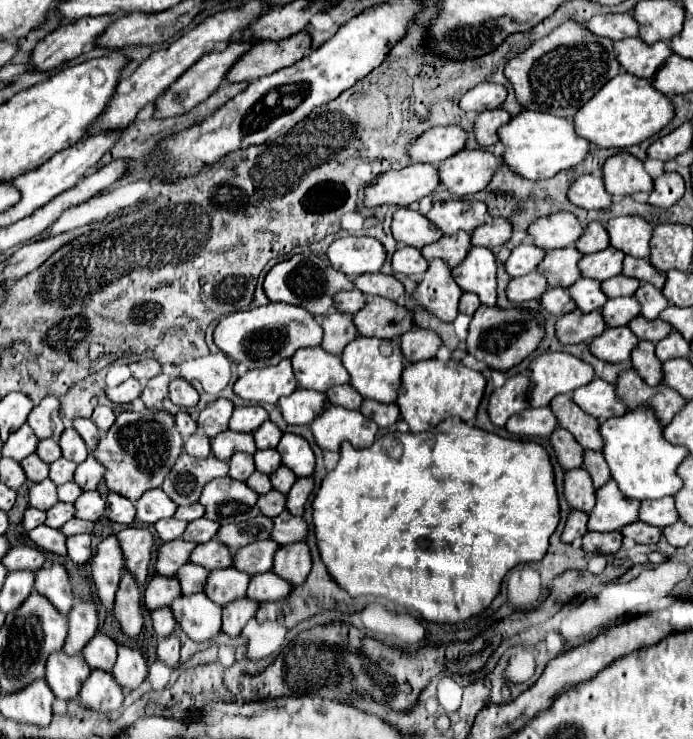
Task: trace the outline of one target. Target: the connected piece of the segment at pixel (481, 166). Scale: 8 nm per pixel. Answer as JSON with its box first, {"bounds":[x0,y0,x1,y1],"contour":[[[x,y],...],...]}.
{"bounds":[438,148,502,196],"contour":[[[464,148],[450,156],[438,170],[442,184],[456,196],[468,196],[484,190],[496,170],[502,168],[502,156],[486,150]]]}

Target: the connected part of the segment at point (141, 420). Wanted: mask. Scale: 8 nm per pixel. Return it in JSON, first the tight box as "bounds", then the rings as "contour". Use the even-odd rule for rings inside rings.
{"bounds":[94,408,182,500],"contour":[[[146,408],[142,412],[124,410],[118,414],[112,428],[102,436],[94,456],[106,466],[104,482],[112,492],[130,500],[138,500],[146,490],[162,486],[176,458],[182,454],[182,434],[174,428],[174,416],[166,410]]]}

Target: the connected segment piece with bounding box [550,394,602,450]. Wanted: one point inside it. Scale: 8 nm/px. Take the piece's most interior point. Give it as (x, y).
(585, 429)

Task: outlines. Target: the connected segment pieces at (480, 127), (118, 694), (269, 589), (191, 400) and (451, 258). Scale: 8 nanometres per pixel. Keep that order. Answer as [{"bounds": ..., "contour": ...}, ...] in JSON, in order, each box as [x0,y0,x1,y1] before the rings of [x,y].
[{"bounds":[474,108,512,146],"contour":[[[496,108],[496,110],[488,110],[482,112],[476,122],[474,122],[474,130],[476,130],[476,140],[482,146],[490,146],[498,142],[498,128],[502,124],[508,124],[508,120],[512,118],[510,112],[506,112],[504,108]]]},{"bounds":[80,670,124,712],"contour":[[[92,670],[88,680],[82,684],[80,692],[82,702],[96,712],[110,712],[118,710],[124,702],[124,688],[118,686],[110,672]]]},{"bounds":[246,572,294,602],"contour":[[[264,572],[250,580],[246,596],[252,600],[260,600],[260,602],[284,600],[290,596],[292,590],[294,590],[294,586],[288,580],[282,580],[282,576],[278,576],[274,572]]]},{"bounds":[170,378,200,408],"contour":[[[176,378],[170,382],[170,400],[176,406],[184,406],[184,408],[194,408],[200,400],[198,390],[184,378]]]},{"bounds":[422,232,472,268],"contour":[[[456,232],[454,236],[442,236],[438,242],[428,244],[422,248],[422,254],[426,260],[432,258],[444,258],[452,268],[462,264],[462,260],[468,256],[472,244],[468,232]]]}]

